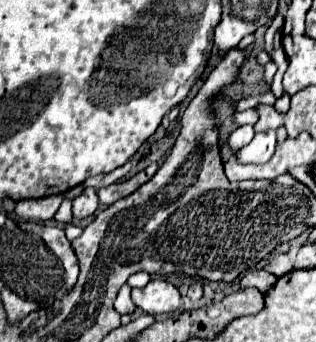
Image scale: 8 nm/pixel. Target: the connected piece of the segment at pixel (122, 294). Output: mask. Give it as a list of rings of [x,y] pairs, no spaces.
[[[124,284],[120,290],[118,290],[118,296],[114,300],[114,308],[120,312],[120,314],[132,314],[134,312],[134,302],[130,298],[130,286]]]

